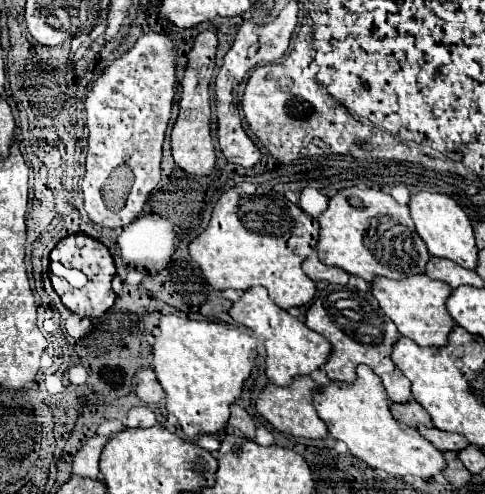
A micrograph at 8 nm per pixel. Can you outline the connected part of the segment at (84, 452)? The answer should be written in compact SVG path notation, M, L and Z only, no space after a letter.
M94 436L90 438L80 452L74 456L72 462L72 474L76 476L88 476L88 478L98 478L100 476L100 468L98 468L98 460L102 454L104 444L110 440L110 436Z

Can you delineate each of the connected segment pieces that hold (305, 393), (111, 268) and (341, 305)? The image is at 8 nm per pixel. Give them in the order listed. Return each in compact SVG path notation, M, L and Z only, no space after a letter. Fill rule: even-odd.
M298 376L290 386L274 386L268 384L256 402L256 410L278 430L284 434L300 436L300 438L312 438L312 440L322 440L328 438L326 424L320 420L316 414L316 408L312 404L314 392L318 392L318 384L310 376Z
M72 234L72 236L58 242L58 246L52 250L52 258L56 258L66 268L82 270L88 276L88 284L84 288L78 288L78 290L74 290L70 284L66 284L66 280L56 280L54 282L54 290L60 296L62 304L70 312L74 312L74 314L78 314L82 318L102 318L116 300L116 296L112 292L112 286L110 286L112 278L116 274L116 266L114 266L114 260L110 256L108 248L102 242L98 242L98 240L90 238L90 236Z
M328 284L324 290L318 292L312 306L308 308L306 326L332 342L332 354L328 358L330 362L326 362L324 366L330 380L354 382L356 366L366 364L374 370L374 374L380 376L392 402L406 404L412 400L408 378L398 370L398 366L390 358L392 346L394 342L398 342L400 332L396 330L394 322L382 312L378 300L370 292L360 292L360 290L350 290L338 284Z

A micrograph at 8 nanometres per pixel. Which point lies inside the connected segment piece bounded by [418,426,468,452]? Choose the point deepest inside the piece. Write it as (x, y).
(445, 442)

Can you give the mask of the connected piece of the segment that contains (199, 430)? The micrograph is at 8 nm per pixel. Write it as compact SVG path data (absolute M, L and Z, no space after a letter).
M164 316L156 330L152 348L154 372L166 392L166 410L174 414L188 438L200 434L216 434L230 418L230 406L240 398L244 382L250 378L254 360L258 356L256 340L240 328L228 328L210 320L190 320L184 316Z

